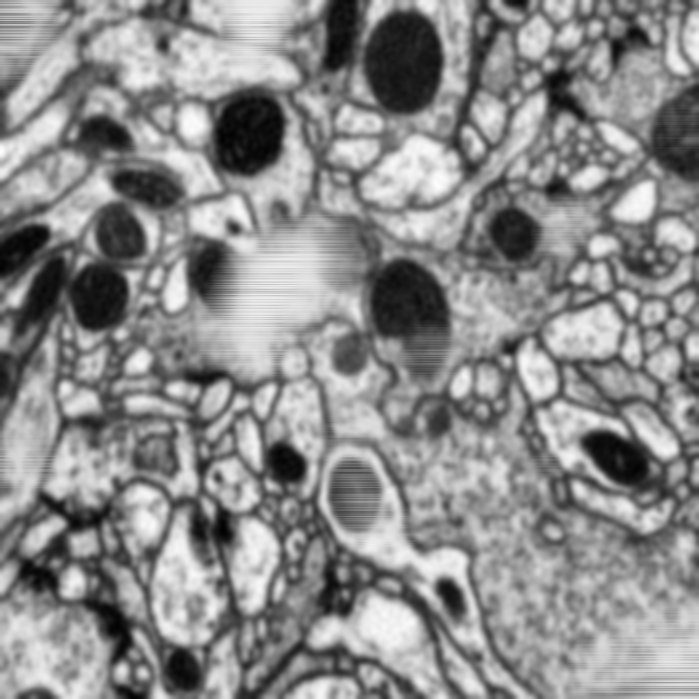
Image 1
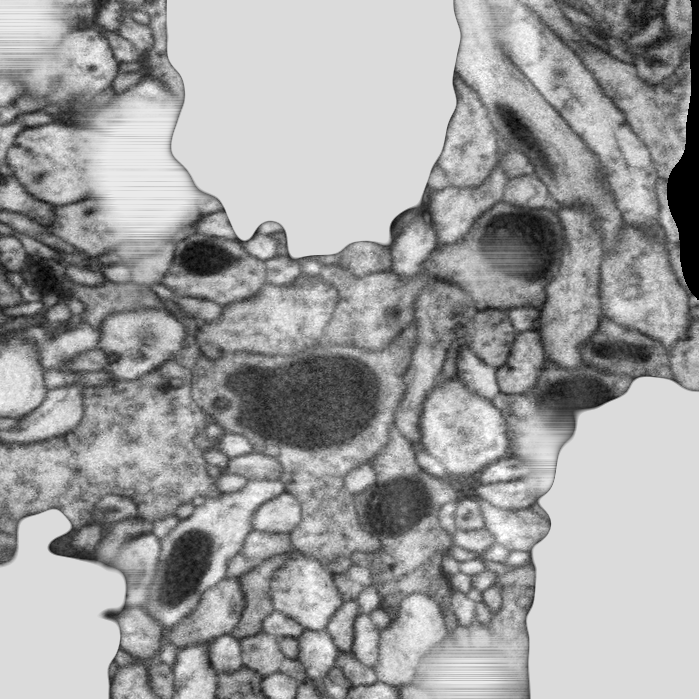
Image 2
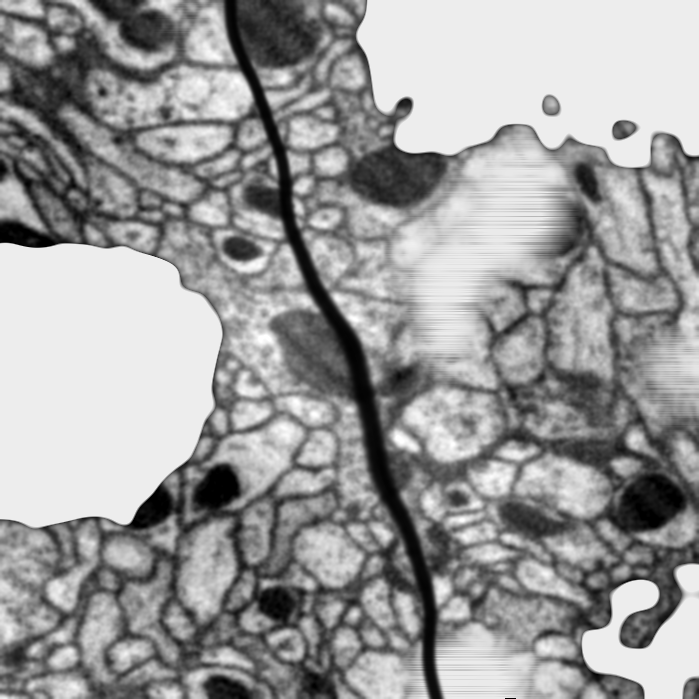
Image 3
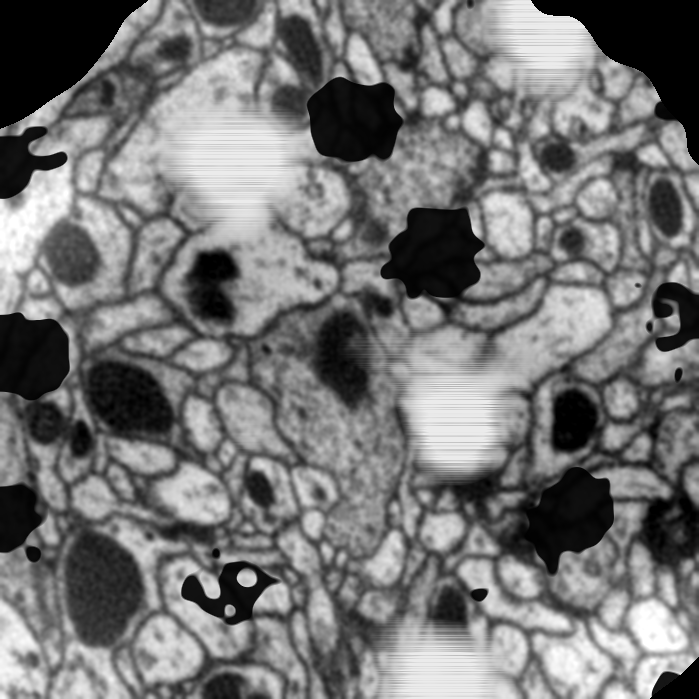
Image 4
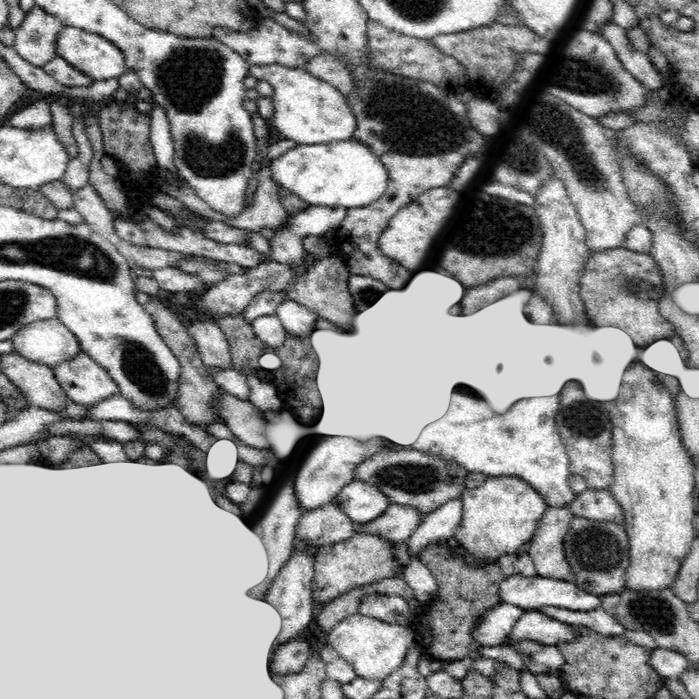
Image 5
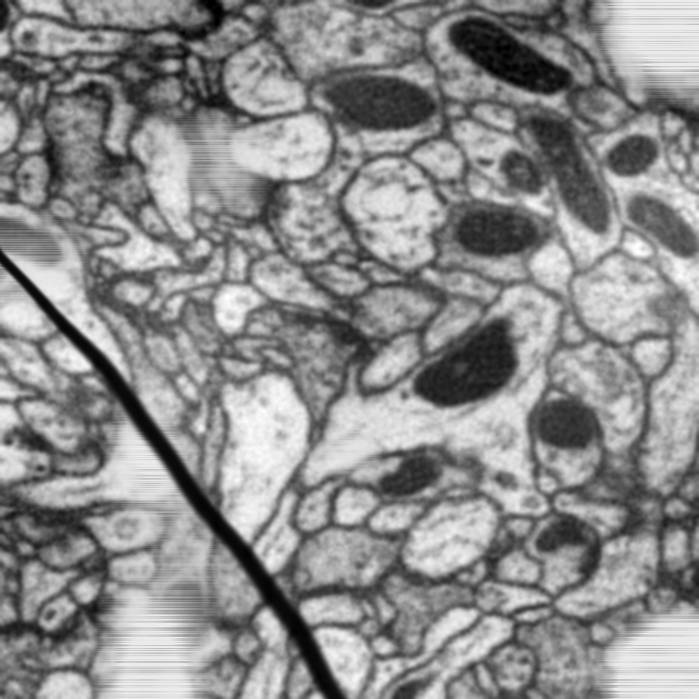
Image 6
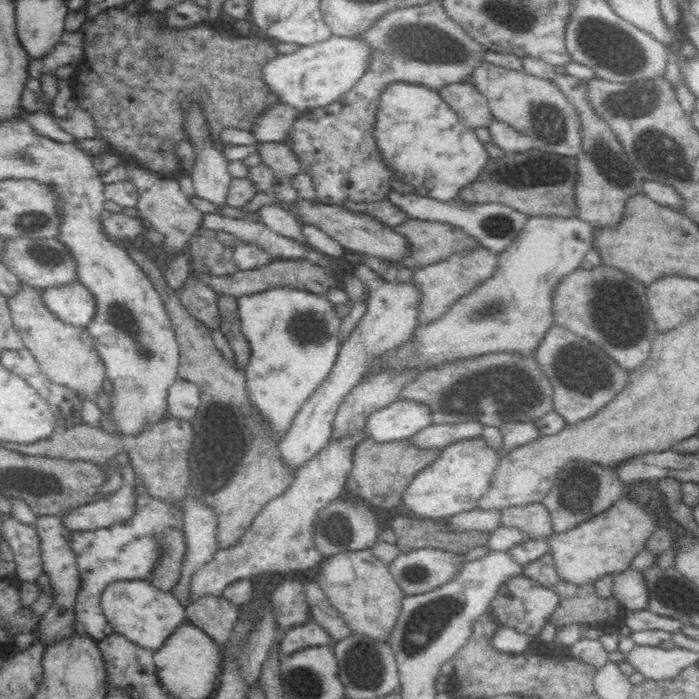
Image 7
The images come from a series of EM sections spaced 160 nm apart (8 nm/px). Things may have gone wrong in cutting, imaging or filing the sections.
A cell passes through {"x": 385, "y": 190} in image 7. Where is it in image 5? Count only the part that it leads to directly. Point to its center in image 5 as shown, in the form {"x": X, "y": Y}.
{"x": 420, "y": 133}

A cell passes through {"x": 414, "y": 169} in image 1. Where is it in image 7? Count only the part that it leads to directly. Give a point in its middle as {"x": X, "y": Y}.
{"x": 455, "y": 484}

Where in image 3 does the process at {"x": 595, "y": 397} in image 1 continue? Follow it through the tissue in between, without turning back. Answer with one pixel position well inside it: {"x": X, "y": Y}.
{"x": 298, "y": 483}

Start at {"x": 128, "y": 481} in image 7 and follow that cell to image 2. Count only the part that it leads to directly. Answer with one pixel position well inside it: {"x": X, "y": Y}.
{"x": 135, "y": 632}

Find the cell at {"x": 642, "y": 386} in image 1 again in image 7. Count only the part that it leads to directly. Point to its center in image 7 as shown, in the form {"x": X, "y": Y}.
{"x": 380, "y": 473}

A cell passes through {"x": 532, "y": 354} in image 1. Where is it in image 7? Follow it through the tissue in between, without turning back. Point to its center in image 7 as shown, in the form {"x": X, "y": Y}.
{"x": 400, "y": 421}

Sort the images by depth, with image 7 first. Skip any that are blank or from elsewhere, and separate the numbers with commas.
7, 6, 5, 4, 3, 2, 1

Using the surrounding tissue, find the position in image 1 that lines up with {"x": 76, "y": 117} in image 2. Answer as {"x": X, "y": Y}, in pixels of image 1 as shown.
{"x": 142, "y": 577}

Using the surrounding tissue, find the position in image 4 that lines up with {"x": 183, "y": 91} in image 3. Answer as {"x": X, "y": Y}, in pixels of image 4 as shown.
{"x": 242, "y": 643}

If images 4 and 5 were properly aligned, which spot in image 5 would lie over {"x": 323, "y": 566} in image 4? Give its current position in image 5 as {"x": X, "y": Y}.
{"x": 267, "y": 295}

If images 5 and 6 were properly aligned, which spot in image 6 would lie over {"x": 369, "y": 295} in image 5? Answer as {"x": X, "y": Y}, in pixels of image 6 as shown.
{"x": 302, "y": 269}

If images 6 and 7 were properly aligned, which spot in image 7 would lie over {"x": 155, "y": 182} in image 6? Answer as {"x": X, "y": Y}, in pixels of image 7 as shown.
{"x": 177, "y": 109}

